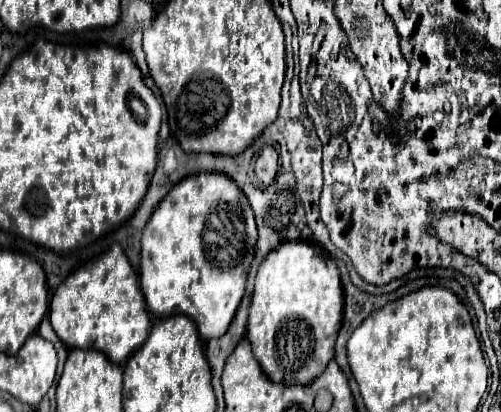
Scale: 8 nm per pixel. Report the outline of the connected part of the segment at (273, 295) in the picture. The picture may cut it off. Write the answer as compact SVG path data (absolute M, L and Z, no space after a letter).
M286 241L270 251L258 267L246 331L268 379L286 387L312 383L334 359L342 309L344 293L332 257L326 259L306 241Z

